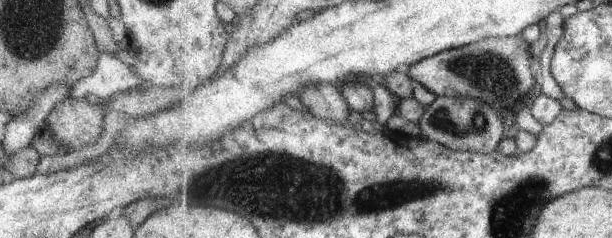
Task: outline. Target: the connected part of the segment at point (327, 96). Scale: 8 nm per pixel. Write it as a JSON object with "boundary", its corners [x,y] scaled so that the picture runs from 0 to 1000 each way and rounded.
{"boundary":[[[539,349],[507,357],[500,382],[485,399],[492,437],[526,508],[572,517],[572,475],[577,454],[569,441],[554,361]]]}

